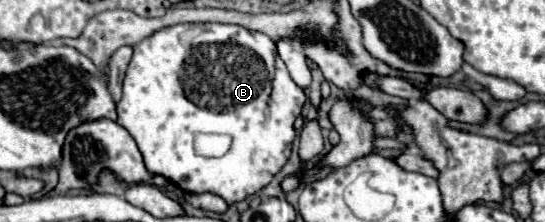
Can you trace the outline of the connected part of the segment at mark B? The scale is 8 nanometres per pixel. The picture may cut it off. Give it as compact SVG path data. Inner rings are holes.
M175 24L175 26L163 28L163 30L147 36L145 40L141 40L139 44L133 46L133 58L127 66L127 74L125 74L125 80L123 80L123 98L117 104L117 114L119 114L117 122L137 142L137 148L143 154L145 166L149 168L151 174L165 176L169 182L173 182L175 186L179 186L181 190L185 190L189 194L211 192L211 194L221 196L229 204L235 204L235 202L245 200L247 196L259 192L261 188L265 188L273 180L273 176L285 166L285 162L289 160L289 154L291 154L291 144L295 140L293 122L301 114L301 108L303 108L305 100L307 100L305 92L291 80L283 60L277 56L275 42L269 36L265 36L261 32L251 32L243 26L233 26L233 24ZM195 134L225 134L225 136L231 136L233 138L233 148L225 158L197 158L195 150L193 150L193 136Z

